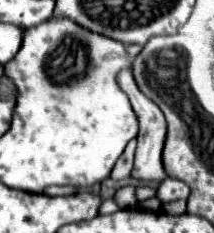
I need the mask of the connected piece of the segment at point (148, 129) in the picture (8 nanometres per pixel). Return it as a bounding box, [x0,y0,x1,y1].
[117,69,167,181]

